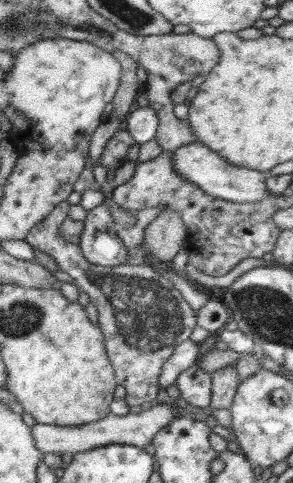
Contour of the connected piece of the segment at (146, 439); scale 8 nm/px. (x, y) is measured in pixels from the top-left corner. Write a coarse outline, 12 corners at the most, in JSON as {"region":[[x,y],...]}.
{"region":[[170,405],[82,426],[34,424],[40,453],[144,448],[176,416]]}

